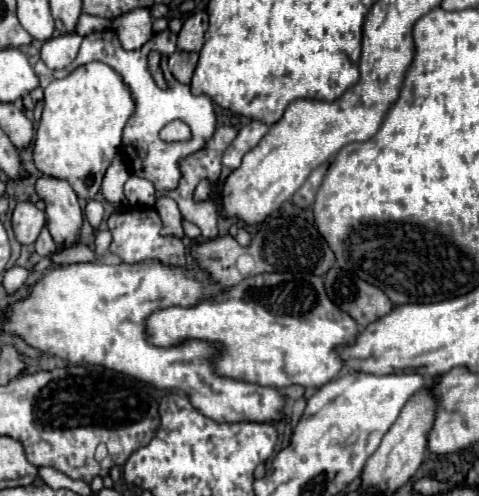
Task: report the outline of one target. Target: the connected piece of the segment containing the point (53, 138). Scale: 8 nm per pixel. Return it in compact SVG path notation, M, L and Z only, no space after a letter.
M90 62L76 68L44 90L44 112L34 138L34 164L44 176L68 180L78 198L94 200L102 178L118 156L122 130L134 114L134 98L118 72L106 64Z

